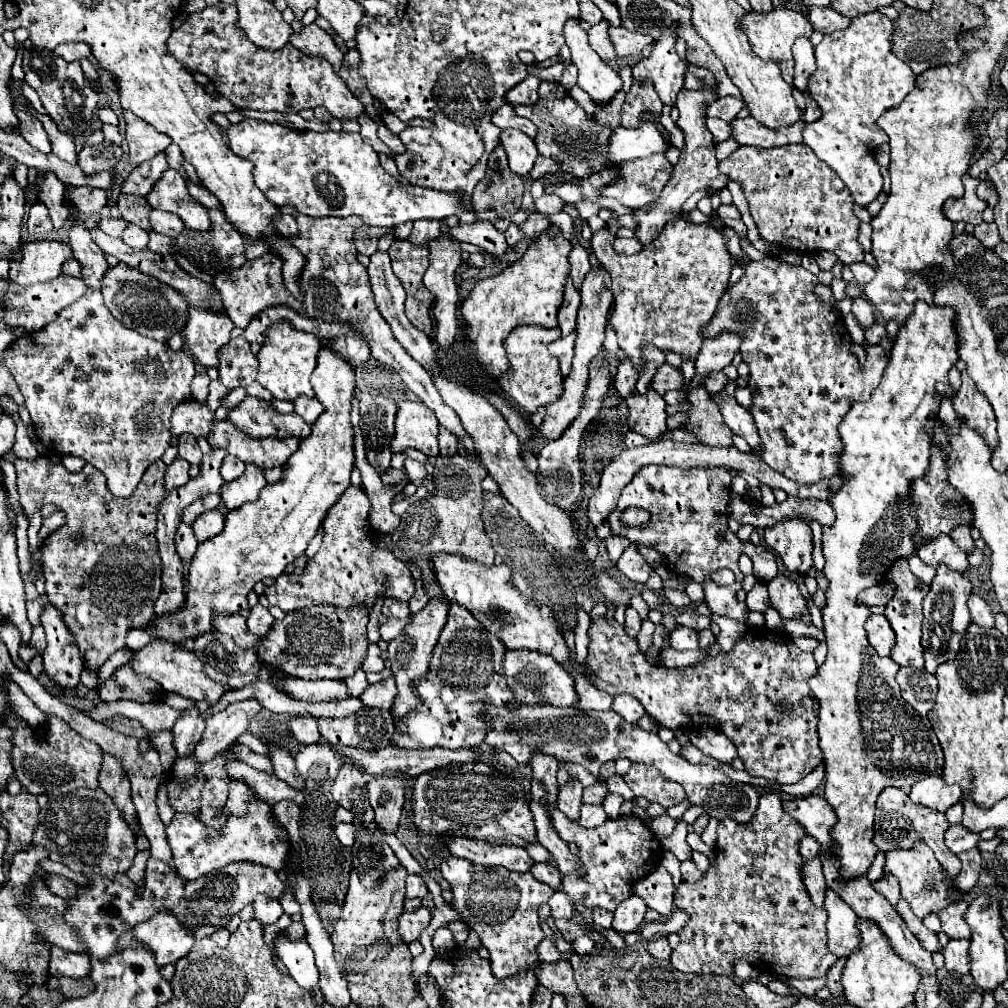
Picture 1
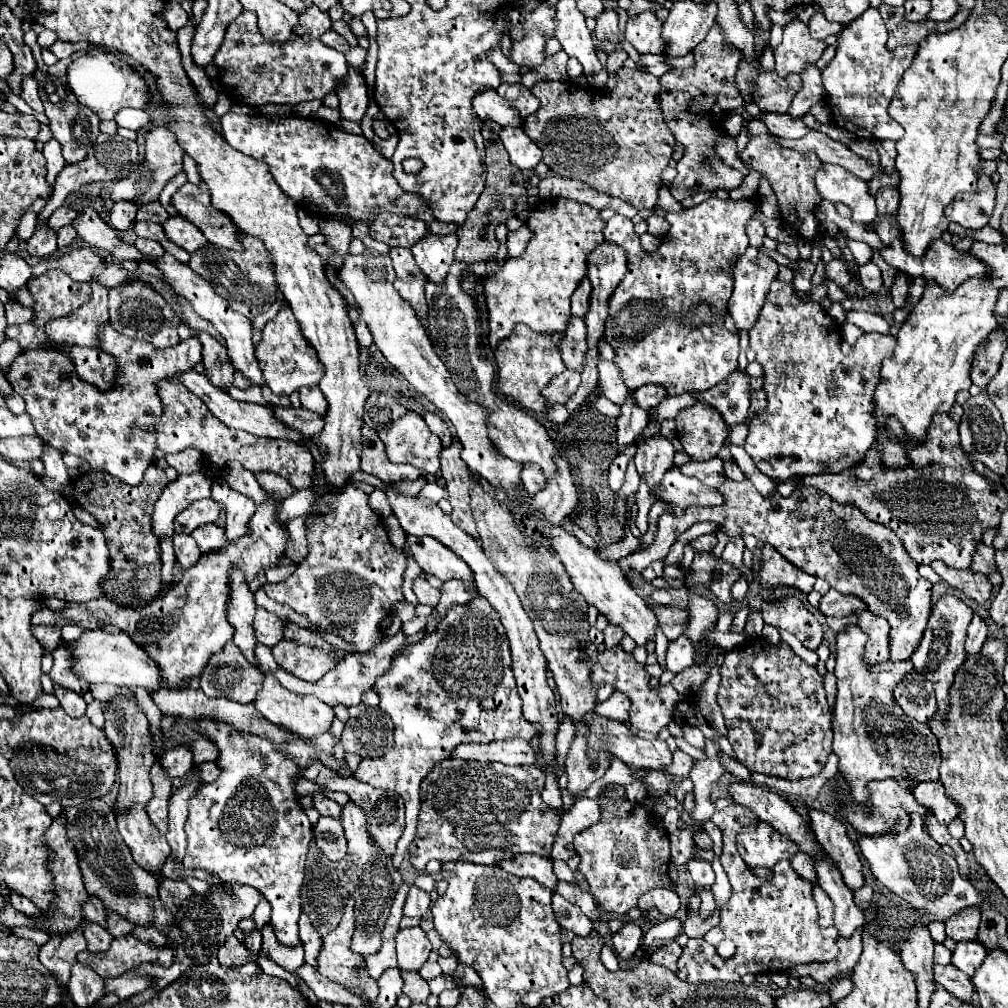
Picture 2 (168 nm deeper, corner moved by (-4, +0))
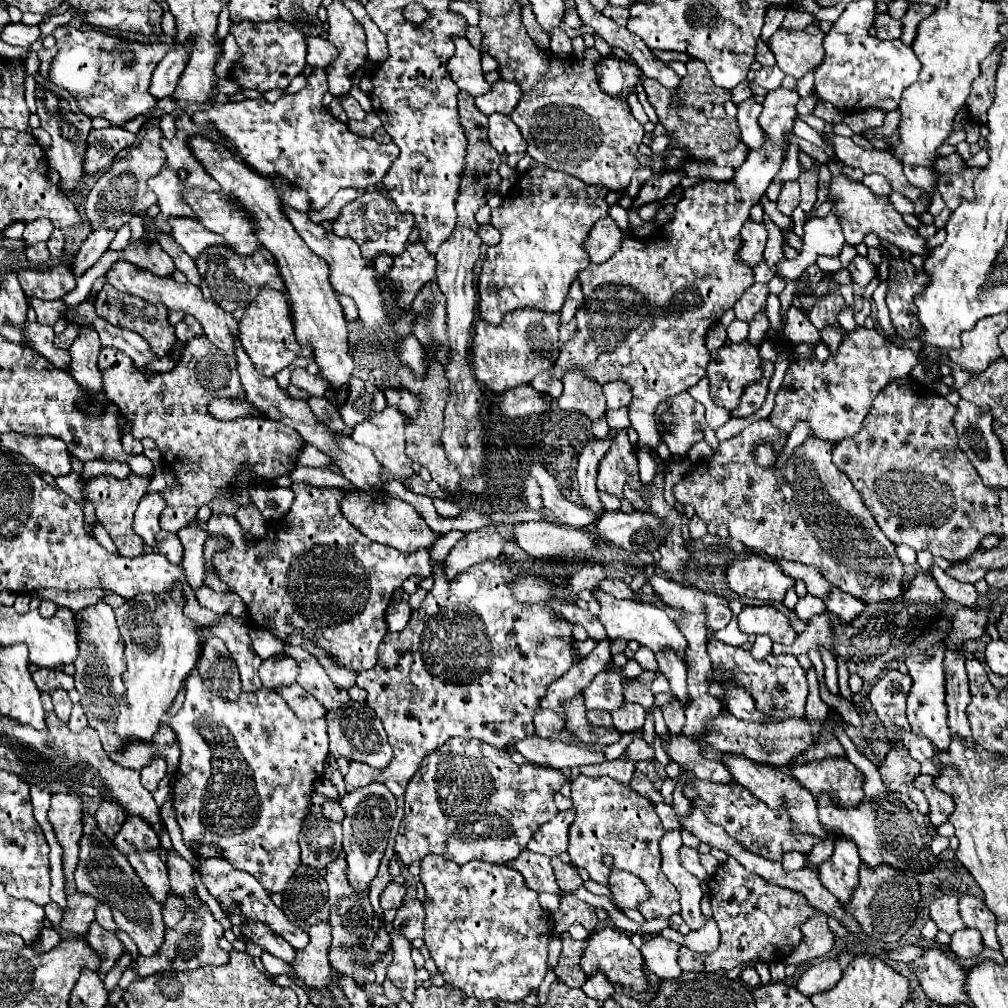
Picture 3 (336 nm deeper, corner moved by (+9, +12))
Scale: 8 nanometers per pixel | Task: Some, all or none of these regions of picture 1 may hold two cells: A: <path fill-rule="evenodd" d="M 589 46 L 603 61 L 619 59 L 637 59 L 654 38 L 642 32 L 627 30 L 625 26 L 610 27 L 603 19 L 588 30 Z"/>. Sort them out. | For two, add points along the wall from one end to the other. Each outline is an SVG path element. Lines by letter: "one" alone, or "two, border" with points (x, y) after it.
A: two, border (610, 27), (609, 36), (616, 56)

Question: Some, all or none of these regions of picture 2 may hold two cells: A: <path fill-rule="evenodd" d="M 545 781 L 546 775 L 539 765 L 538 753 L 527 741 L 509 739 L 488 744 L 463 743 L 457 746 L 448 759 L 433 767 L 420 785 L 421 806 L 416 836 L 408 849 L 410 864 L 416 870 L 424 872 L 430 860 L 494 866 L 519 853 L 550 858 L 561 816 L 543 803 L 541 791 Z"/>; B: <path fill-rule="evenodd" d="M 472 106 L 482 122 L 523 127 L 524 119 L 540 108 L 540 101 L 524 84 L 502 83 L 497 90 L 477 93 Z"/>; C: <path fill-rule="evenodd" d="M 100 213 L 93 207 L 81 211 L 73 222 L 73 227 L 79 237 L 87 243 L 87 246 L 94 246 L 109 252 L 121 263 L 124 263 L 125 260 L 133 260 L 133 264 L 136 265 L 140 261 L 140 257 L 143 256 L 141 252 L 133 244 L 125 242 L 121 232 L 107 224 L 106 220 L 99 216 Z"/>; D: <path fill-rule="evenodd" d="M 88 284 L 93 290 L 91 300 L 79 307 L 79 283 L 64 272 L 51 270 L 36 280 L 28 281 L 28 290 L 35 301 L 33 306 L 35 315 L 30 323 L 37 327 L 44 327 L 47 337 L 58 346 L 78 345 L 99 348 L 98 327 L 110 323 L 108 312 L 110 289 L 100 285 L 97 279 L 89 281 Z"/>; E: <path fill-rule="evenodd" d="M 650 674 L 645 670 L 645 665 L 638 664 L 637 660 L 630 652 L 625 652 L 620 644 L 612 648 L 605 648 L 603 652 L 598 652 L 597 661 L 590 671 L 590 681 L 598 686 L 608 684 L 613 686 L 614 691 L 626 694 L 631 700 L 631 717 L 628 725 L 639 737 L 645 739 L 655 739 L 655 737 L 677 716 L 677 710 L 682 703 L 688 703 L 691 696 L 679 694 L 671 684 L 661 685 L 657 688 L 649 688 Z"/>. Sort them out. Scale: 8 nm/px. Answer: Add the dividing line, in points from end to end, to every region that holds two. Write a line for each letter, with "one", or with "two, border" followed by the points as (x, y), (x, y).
A: two, border (449, 758), (489, 762), (498, 761), (513, 765), (538, 764)
B: two, border (496, 90), (511, 104), (523, 119)
C: one
D: two, border (80, 307), (73, 309), (68, 314), (52, 318), (44, 327)
E: one

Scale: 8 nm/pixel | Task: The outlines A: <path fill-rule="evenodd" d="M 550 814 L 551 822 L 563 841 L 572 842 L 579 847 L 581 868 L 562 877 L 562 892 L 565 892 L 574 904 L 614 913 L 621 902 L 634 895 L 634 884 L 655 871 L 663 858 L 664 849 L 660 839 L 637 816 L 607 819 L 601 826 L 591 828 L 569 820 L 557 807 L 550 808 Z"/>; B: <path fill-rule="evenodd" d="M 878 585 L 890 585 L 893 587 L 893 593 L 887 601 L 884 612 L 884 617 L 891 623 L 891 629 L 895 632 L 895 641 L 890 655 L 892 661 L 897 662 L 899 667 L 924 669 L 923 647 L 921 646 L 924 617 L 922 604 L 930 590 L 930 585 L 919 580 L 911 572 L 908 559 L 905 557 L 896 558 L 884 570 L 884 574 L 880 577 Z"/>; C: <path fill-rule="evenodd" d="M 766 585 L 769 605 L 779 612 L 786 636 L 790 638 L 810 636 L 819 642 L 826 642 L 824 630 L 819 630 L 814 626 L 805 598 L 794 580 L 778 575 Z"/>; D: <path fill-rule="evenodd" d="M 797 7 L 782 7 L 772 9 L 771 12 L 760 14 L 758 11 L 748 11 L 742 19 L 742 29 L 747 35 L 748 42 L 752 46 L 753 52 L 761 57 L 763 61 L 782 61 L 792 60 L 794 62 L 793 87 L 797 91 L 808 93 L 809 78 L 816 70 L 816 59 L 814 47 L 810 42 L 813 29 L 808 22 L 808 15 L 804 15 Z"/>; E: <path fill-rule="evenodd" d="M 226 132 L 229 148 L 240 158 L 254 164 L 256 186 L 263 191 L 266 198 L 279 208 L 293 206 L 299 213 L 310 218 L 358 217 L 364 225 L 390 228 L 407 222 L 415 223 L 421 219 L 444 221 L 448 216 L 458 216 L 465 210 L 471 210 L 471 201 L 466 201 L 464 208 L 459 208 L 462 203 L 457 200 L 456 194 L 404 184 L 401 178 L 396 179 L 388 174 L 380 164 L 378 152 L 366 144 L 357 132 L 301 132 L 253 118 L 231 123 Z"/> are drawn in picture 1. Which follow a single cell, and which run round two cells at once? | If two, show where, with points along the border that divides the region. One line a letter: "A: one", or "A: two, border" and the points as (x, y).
A: one
B: one
C: two, border (782, 619), (784, 617), (786, 619), (795, 617), (806, 623), (812, 622)
D: two, border (808, 39), (800, 37), (791, 46), (792, 59)
E: one

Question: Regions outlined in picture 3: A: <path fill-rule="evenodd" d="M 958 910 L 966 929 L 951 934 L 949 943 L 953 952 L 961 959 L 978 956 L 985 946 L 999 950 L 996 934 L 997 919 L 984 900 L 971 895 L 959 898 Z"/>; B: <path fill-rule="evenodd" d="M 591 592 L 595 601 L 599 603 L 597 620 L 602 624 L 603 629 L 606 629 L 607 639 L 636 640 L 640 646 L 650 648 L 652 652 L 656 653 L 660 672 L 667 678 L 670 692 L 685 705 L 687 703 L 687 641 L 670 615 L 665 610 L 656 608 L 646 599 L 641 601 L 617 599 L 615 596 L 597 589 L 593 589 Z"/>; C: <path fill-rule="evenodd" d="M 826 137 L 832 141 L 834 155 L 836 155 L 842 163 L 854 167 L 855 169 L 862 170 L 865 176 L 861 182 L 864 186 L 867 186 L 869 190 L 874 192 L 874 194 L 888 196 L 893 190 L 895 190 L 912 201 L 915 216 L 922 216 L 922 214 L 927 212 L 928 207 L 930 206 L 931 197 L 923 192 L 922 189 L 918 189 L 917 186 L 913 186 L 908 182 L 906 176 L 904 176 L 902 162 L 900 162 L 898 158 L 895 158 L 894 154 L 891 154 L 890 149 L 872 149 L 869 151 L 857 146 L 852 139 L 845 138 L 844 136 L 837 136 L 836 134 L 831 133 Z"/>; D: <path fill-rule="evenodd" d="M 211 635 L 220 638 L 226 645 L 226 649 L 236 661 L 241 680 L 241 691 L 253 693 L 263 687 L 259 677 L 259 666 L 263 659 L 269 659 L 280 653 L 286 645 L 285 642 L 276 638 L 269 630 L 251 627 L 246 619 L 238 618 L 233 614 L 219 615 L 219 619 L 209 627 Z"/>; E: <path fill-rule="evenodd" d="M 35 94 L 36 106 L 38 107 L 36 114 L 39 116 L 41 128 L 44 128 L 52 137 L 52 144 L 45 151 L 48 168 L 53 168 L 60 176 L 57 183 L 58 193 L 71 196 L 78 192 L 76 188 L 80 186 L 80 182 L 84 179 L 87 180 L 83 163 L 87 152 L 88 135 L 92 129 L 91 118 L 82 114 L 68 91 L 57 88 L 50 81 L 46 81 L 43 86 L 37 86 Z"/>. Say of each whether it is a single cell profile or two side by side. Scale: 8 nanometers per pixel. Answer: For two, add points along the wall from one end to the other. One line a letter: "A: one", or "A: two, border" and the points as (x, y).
A: two, border (966, 927), (973, 927), (981, 934), (984, 946)
B: two, border (656, 653), (662, 650), (670, 650), (686, 665)
C: two, border (865, 175), (875, 172), (880, 173), (887, 179), (893, 189)
D: two, border (250, 626), (248, 630), (250, 646), (262, 659)
E: one

